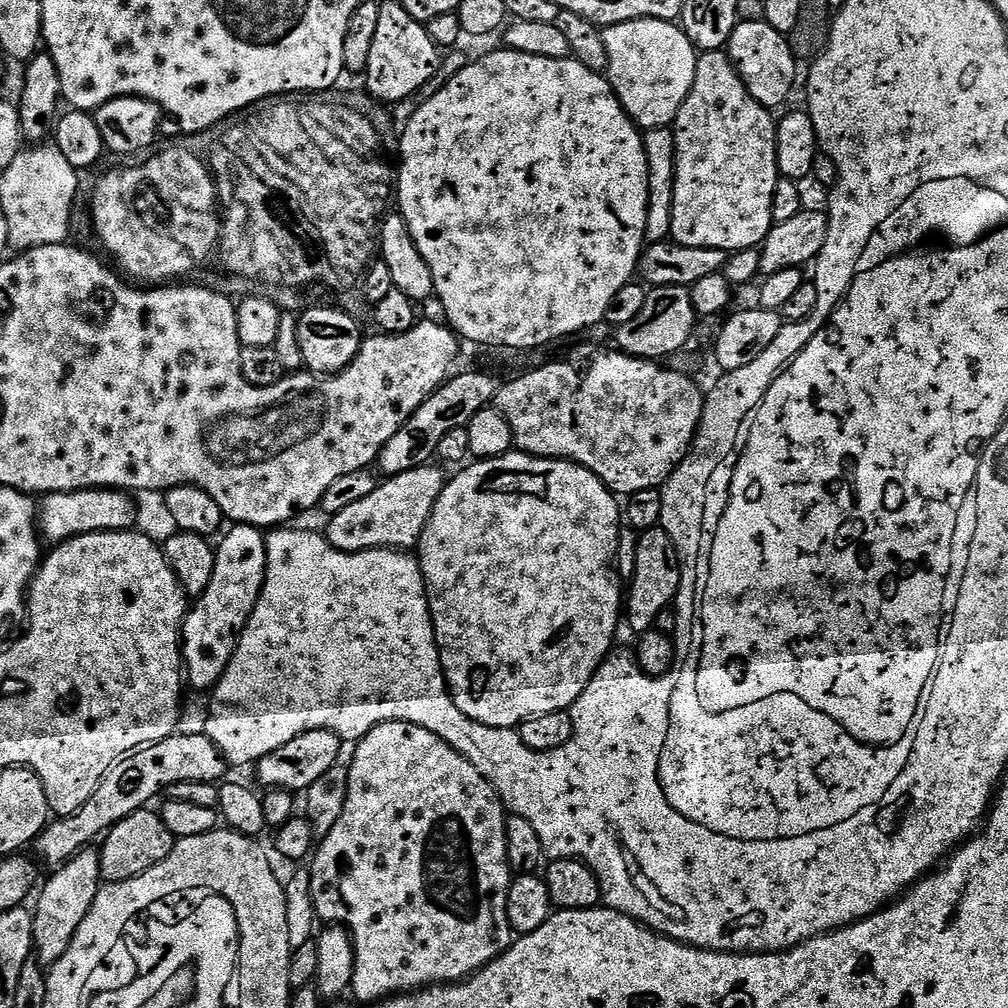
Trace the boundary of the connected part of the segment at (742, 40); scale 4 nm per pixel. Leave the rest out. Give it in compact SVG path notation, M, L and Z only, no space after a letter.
M767 22L737 23L736 29L726 45L728 57L732 59L732 65L742 78L746 90L763 108L769 110L783 109L788 99L792 96L792 87L796 84L796 67L798 61L788 45L788 36L785 33L774 30Z

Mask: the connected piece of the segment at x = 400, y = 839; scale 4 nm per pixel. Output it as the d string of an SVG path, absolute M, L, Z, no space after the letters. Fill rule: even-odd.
M387 720L361 740L355 741L356 753L352 764L347 765L350 778L350 790L346 790L346 806L342 806L342 818L315 845L310 860L312 874L312 901L316 915L325 925L341 924L352 935L352 945L356 947L356 965L352 979L351 995L356 995L364 1004L377 1002L397 994L415 992L425 986L437 984L455 984L467 980L474 973L486 967L494 958L498 958L512 945L514 933L506 914L506 898L514 879L514 873L508 865L506 854L506 822L508 816L500 795L490 786L482 774L458 750L451 748L438 734L430 734L422 726L410 722Z

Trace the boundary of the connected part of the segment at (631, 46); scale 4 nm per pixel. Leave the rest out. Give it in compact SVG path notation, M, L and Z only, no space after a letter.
M631 20L609 24L603 29L603 33L608 55L606 79L612 85L612 93L624 107L624 113L632 119L633 124L644 130L669 127L694 86L698 59L698 50L690 42L683 27L670 20Z

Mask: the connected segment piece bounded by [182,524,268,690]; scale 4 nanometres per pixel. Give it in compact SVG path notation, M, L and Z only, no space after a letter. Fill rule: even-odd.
M250 524L229 527L219 537L220 544L218 540L215 545L214 578L189 607L184 618L182 660L186 665L186 680L191 687L193 684L196 688L215 689L230 658L234 658L240 631L246 626L264 585L264 571L268 561L265 539L265 533Z

